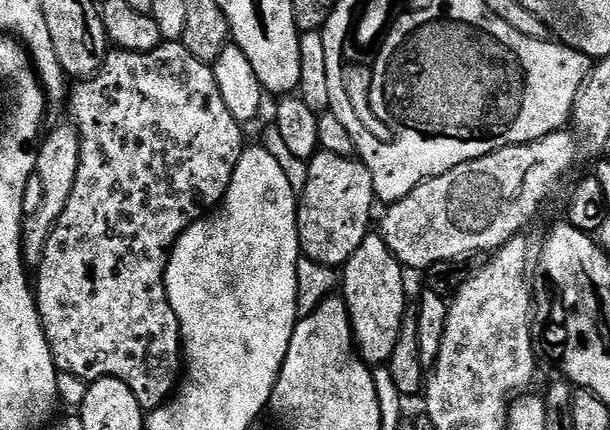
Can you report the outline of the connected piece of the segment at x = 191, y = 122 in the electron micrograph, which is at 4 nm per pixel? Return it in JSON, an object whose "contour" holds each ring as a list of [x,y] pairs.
{"contour":[[[164,42],[151,52],[107,51],[106,63],[103,64],[101,70],[92,77],[79,79],[75,84],[78,85],[75,88],[73,85],[69,89],[68,97],[70,96],[70,116],[74,119],[72,124],[78,132],[80,162],[76,170],[76,182],[68,198],[68,206],[64,206],[64,214],[60,214],[48,238],[44,258],[36,268],[38,272],[38,284],[36,280],[38,318],[59,372],[76,374],[87,382],[102,380],[105,376],[116,378],[124,382],[128,390],[132,390],[132,394],[136,394],[144,410],[153,410],[170,399],[180,380],[180,353],[182,351],[180,322],[172,310],[166,293],[166,267],[170,261],[170,250],[182,232],[188,230],[188,226],[201,220],[211,210],[217,209],[226,197],[226,191],[232,182],[232,174],[244,151],[244,143],[242,144],[244,128],[224,104],[214,77],[213,67],[200,62],[200,58],[192,58],[192,54],[188,54],[188,50],[181,42]]]}

